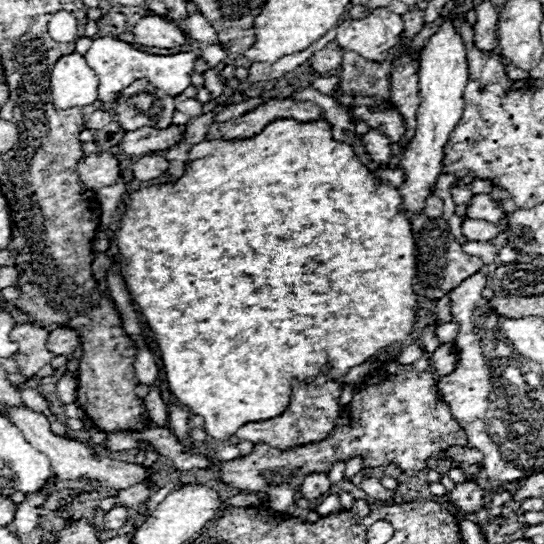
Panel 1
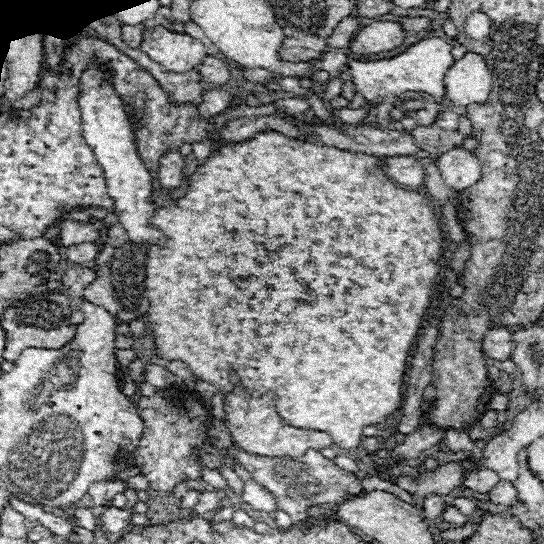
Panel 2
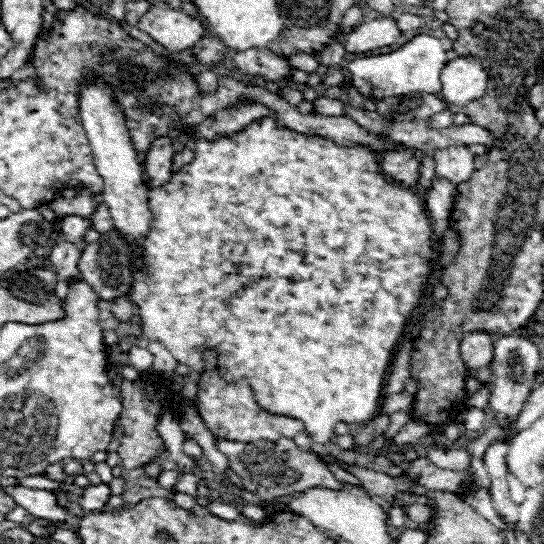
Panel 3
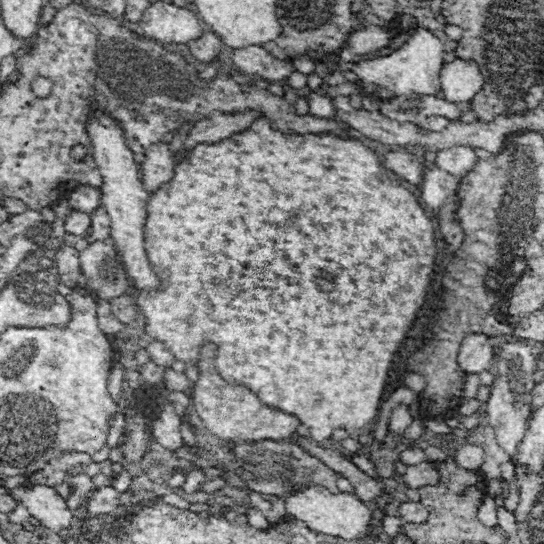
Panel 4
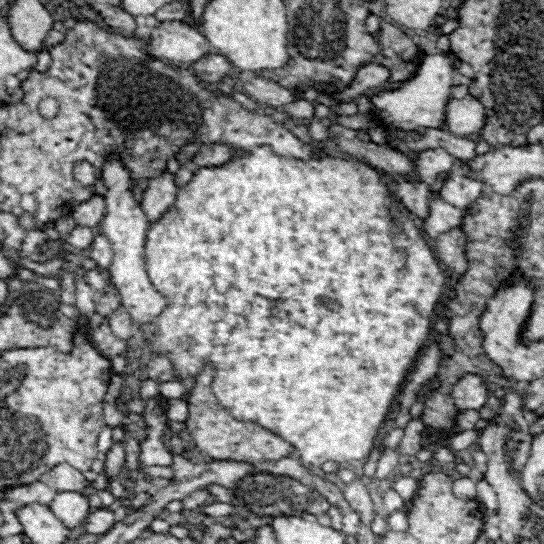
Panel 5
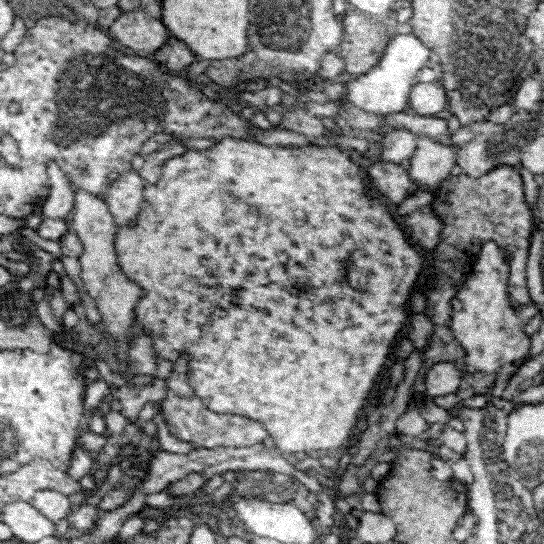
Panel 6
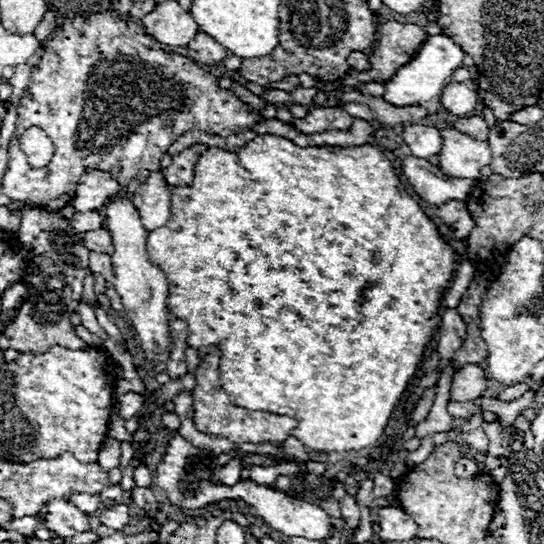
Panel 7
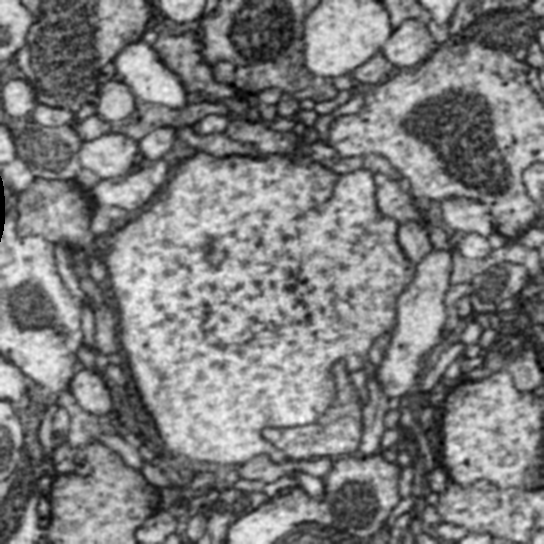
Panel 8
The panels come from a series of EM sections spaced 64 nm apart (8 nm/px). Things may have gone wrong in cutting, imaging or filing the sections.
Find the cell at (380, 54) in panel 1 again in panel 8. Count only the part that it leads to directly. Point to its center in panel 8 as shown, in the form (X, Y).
(409, 44)

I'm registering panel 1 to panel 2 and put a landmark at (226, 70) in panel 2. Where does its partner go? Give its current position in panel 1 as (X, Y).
(318, 55)

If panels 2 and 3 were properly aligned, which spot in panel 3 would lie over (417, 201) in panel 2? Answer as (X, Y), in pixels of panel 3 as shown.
(407, 198)

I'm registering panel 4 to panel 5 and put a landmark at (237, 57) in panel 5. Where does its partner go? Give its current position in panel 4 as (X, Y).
(227, 32)

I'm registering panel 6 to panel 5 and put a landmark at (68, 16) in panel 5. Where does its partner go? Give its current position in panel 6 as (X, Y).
(31, 12)

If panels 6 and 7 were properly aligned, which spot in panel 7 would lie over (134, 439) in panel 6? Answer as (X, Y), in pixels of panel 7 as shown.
(162, 435)

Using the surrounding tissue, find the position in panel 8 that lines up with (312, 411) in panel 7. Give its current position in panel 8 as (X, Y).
(241, 424)

